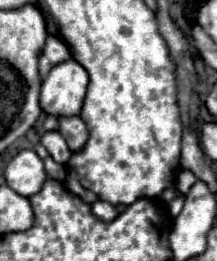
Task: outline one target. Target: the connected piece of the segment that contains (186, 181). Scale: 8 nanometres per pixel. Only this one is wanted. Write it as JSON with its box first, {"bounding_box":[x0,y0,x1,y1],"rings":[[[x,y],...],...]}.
{"bounding_box":[176,170,196,194],"rings":[[[182,170],[182,172],[178,174],[178,178],[176,178],[176,188],[178,188],[182,194],[186,194],[186,192],[194,186],[194,182],[196,182],[196,176],[194,176],[192,172],[188,172],[188,170]]]}

